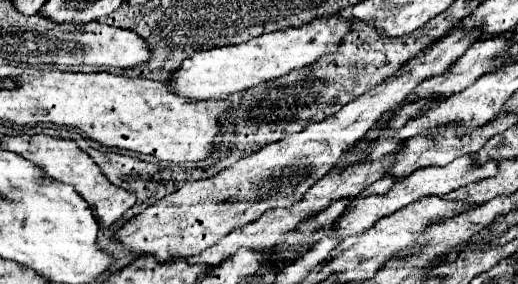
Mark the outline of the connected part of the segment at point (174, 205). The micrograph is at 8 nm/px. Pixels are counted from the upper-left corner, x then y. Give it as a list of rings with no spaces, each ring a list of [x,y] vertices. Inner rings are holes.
[[[454,29],[444,39],[432,43],[418,57],[410,59],[396,75],[388,77],[388,81],[382,81],[376,85],[376,89],[364,93],[364,97],[344,105],[344,109],[332,117],[320,123],[312,123],[300,133],[292,133],[278,143],[270,143],[260,151],[242,157],[232,167],[222,169],[214,177],[186,183],[176,193],[166,195],[152,207],[144,209],[140,215],[132,217],[116,231],[114,239],[128,247],[136,257],[152,255],[160,263],[168,261],[170,257],[186,259],[212,247],[230,231],[256,221],[262,213],[276,207],[286,209],[288,205],[294,205],[316,181],[330,173],[344,151],[356,145],[366,135],[366,131],[380,121],[384,111],[402,105],[406,95],[410,95],[424,79],[448,71],[450,65],[478,39],[480,31],[464,33],[464,29]]]

